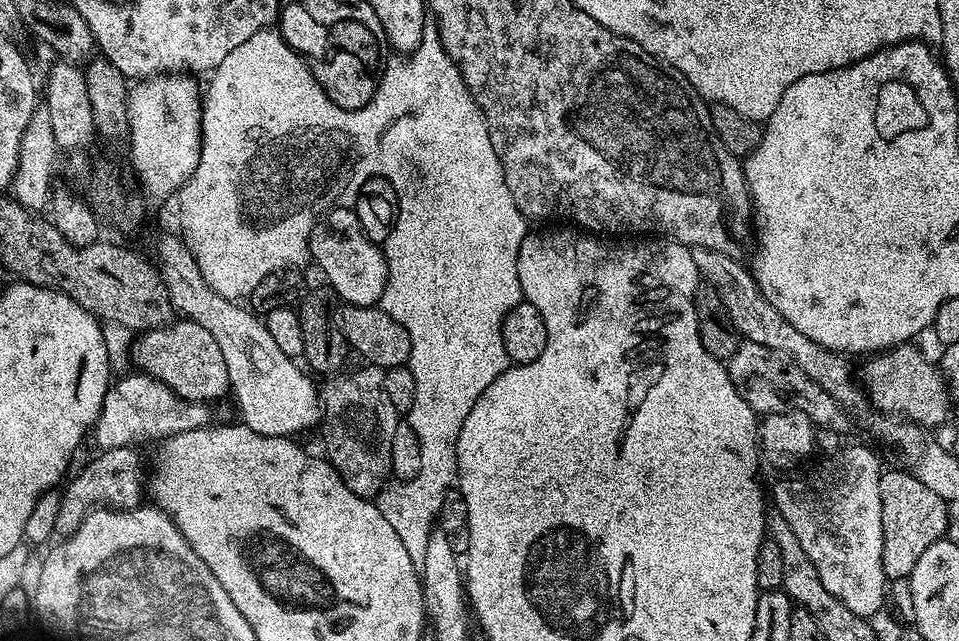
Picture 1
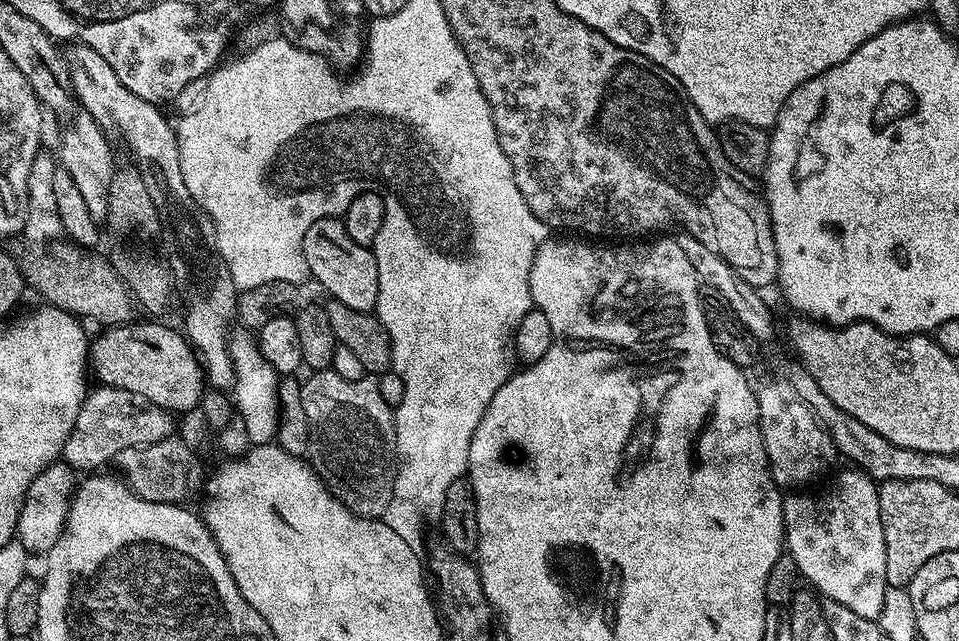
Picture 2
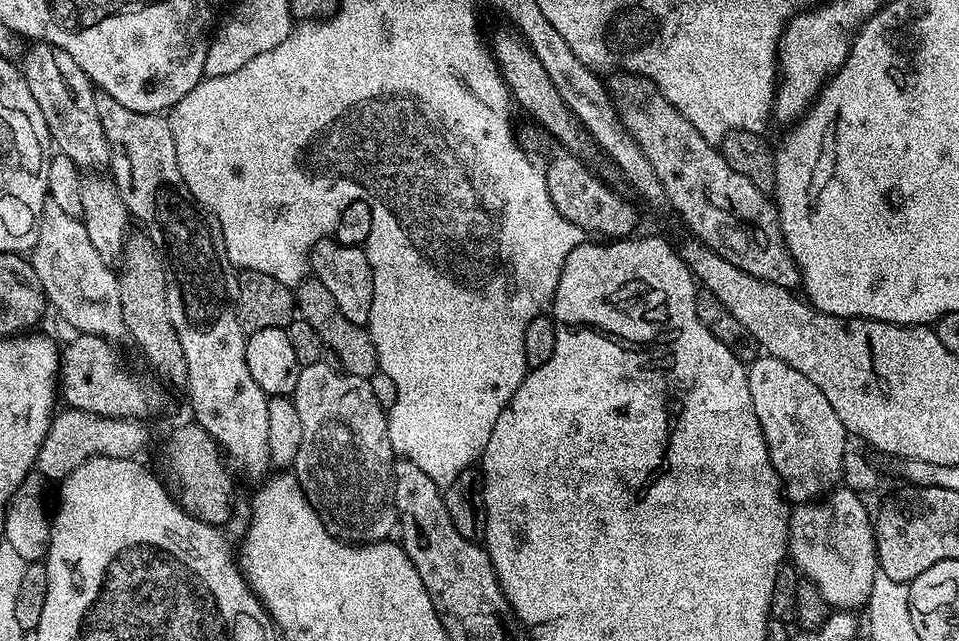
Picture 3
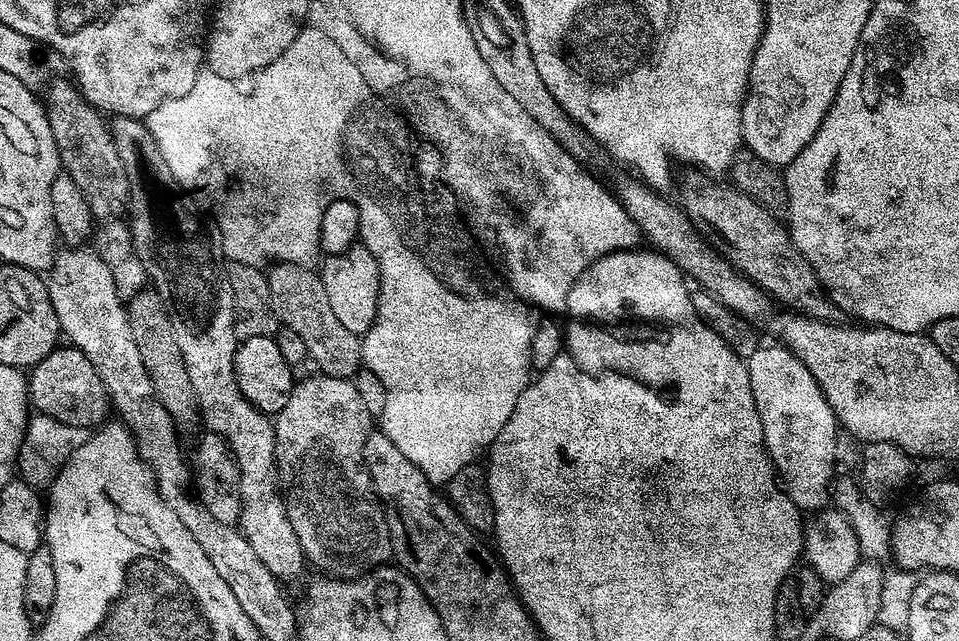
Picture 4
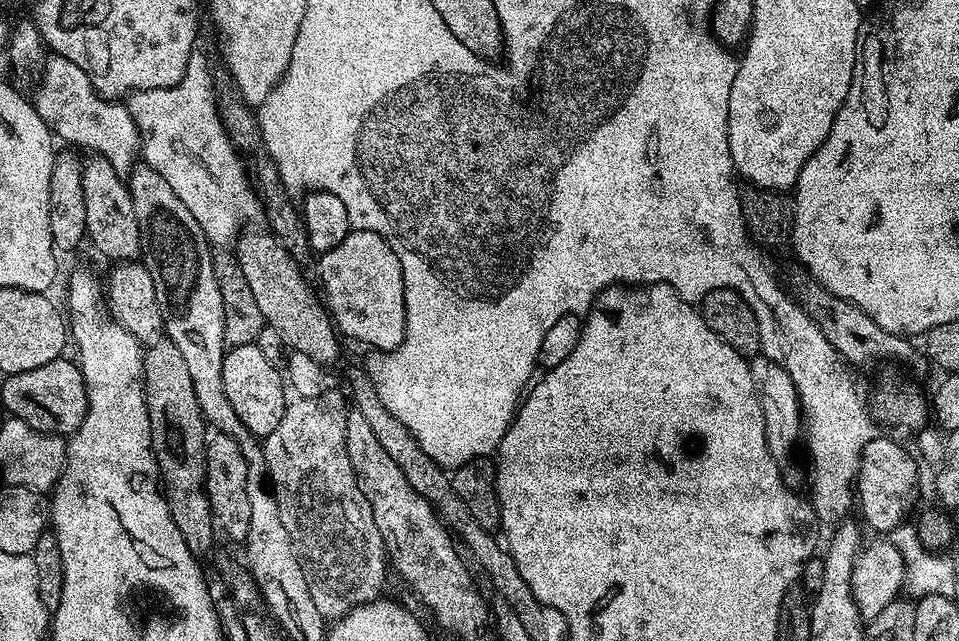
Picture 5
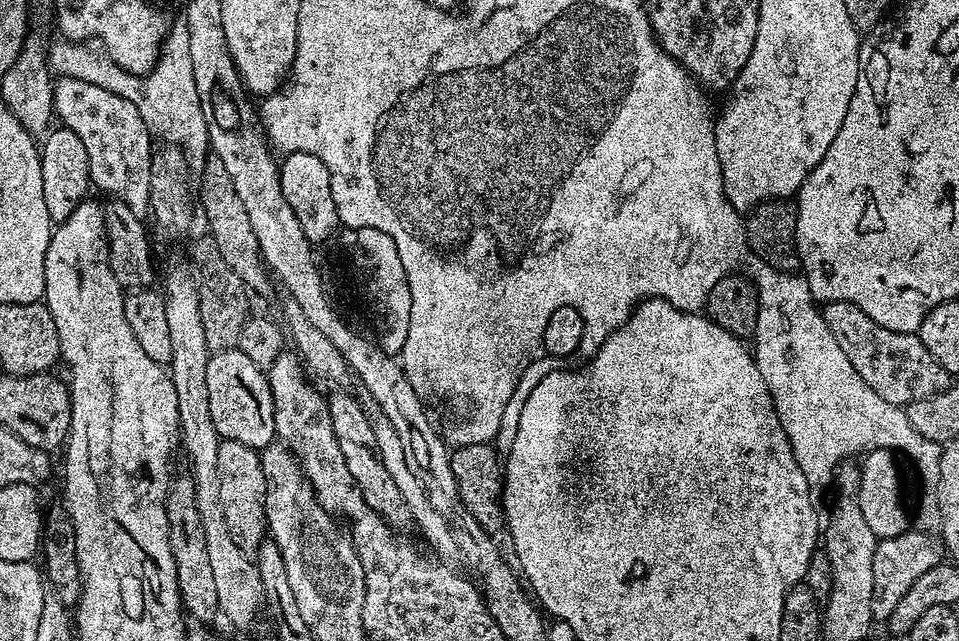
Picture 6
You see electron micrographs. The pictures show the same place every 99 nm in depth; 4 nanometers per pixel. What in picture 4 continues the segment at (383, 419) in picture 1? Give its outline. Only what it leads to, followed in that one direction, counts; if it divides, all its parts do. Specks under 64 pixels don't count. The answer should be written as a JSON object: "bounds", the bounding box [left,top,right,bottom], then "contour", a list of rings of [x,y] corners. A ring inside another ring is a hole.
{"bounds":[274,374,393,578],"contour":[[[315,374],[308,376],[304,381],[297,383],[290,393],[290,402],[282,406],[280,412],[275,413],[274,427],[276,430],[276,465],[280,475],[280,491],[284,493],[284,508],[290,518],[290,526],[294,526],[294,534],[298,534],[298,542],[304,551],[304,559],[309,565],[321,568],[321,573],[332,578],[355,578],[363,576],[365,572],[387,565],[393,559],[392,536],[388,533],[388,518],[386,509],[380,503],[380,498],[376,494],[376,487],[372,485],[372,479],[368,473],[368,465],[364,463],[364,447],[369,432],[374,428],[374,412],[368,409],[368,404],[364,401],[364,396],[355,388],[352,380],[343,380],[333,376]]]}

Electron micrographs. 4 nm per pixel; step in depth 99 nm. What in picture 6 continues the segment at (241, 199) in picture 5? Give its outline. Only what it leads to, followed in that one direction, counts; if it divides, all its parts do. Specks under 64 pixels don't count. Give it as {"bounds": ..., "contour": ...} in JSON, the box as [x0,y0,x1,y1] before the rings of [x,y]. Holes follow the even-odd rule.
{"bounds":[114,27,209,161],"contour":[[[173,27],[169,31],[160,59],[147,76],[133,76],[130,72],[120,72],[120,81],[114,90],[122,98],[138,106],[142,122],[157,141],[174,144],[184,151],[189,161],[203,161],[209,155],[206,118],[202,118],[202,106],[198,102],[198,90],[194,86],[194,62],[190,62],[190,38],[187,27]]]}

